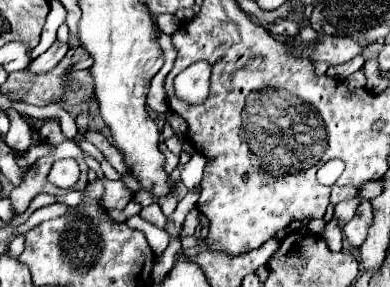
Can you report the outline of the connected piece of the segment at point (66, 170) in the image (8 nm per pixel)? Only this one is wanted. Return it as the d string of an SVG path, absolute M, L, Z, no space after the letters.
M71 158L57 160L49 174L49 180L59 188L71 188L77 182L77 178L79 178L79 166Z

